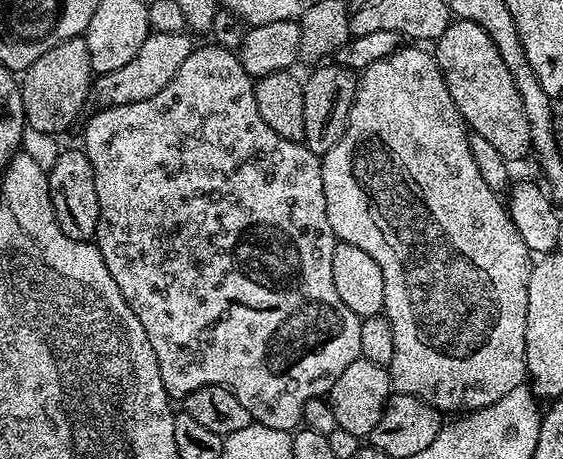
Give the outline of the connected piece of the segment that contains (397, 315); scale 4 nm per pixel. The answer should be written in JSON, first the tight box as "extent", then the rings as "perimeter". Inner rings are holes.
{"extent":[320,47,534,415],"perimeter":[[[401,47],[386,59],[375,61],[369,69],[359,74],[356,98],[350,107],[346,131],[342,139],[338,139],[338,143],[334,143],[334,147],[330,147],[330,151],[323,154],[320,162],[322,191],[326,195],[326,219],[330,219],[330,227],[337,241],[362,247],[362,251],[366,251],[366,255],[370,255],[370,259],[374,259],[374,263],[382,267],[383,316],[388,318],[390,327],[394,327],[394,359],[390,366],[393,390],[414,395],[445,414],[456,415],[461,411],[490,407],[498,403],[502,395],[510,395],[514,387],[525,384],[526,303],[534,257],[528,252],[526,243],[522,243],[522,235],[518,235],[518,227],[514,227],[501,194],[490,191],[490,187],[486,187],[481,173],[478,172],[478,163],[474,163],[474,155],[468,142],[470,130],[465,125],[458,107],[454,107],[454,99],[450,99],[450,87],[446,87],[446,79],[435,56],[429,50],[428,53],[424,50],[427,48],[416,48],[420,49]]]}

